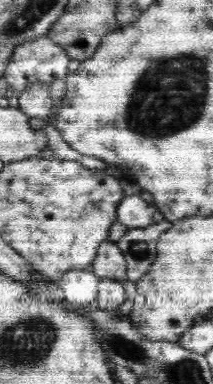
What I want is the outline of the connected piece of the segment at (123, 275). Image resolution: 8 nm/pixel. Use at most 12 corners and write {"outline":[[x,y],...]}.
{"outline":[[104,240],[90,267],[99,278],[127,279],[127,262]]}

